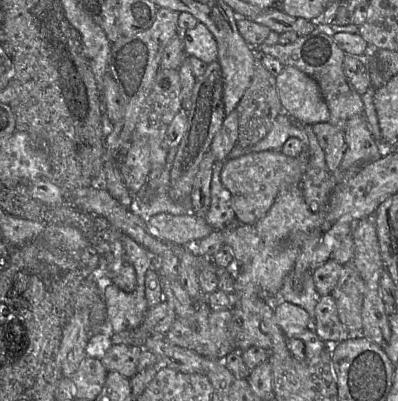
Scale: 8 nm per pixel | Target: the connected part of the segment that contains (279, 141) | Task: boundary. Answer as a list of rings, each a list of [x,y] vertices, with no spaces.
[[[282,112],[277,116],[271,130],[262,140],[249,147],[245,147],[245,148],[235,147],[228,155],[230,158],[233,159],[233,157],[235,156],[240,157],[254,152],[261,152],[266,150],[272,150],[272,151],[280,150],[283,144],[291,137],[297,137],[298,139],[302,140],[307,145],[307,150],[308,150],[307,133],[292,118],[290,118],[287,113]]]

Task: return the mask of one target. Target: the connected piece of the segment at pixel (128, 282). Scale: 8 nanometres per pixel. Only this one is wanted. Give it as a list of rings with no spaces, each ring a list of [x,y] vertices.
[[[112,240],[112,252],[105,253],[100,258],[100,265],[95,271],[95,279],[108,277],[125,291],[133,291],[139,285],[137,270],[132,265],[124,263],[123,252],[119,240]]]

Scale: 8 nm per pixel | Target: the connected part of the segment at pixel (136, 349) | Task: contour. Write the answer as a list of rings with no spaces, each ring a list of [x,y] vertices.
[[[115,344],[101,353],[100,359],[108,371],[117,371],[131,378],[138,371],[137,364],[141,351],[142,347],[137,345]]]

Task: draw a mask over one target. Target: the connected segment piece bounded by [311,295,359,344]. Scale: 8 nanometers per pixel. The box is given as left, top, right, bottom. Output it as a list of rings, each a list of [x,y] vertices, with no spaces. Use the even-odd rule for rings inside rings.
[[[321,295],[316,307],[311,328],[327,344],[359,337],[359,333],[347,330],[339,319],[337,306],[331,295]]]

